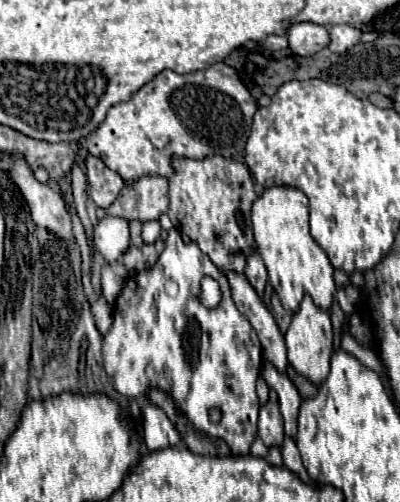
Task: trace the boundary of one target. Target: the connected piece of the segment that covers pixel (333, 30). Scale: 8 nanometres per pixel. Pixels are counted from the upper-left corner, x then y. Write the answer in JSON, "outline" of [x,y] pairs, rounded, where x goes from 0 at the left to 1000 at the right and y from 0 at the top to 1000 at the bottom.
{"outline":[[[835,50],[835,54],[825,54],[825,74],[830,74],[830,82],[825,82],[820,98],[830,106],[855,110],[870,98],[880,98],[890,86],[900,86],[905,62],[880,50]]]}

